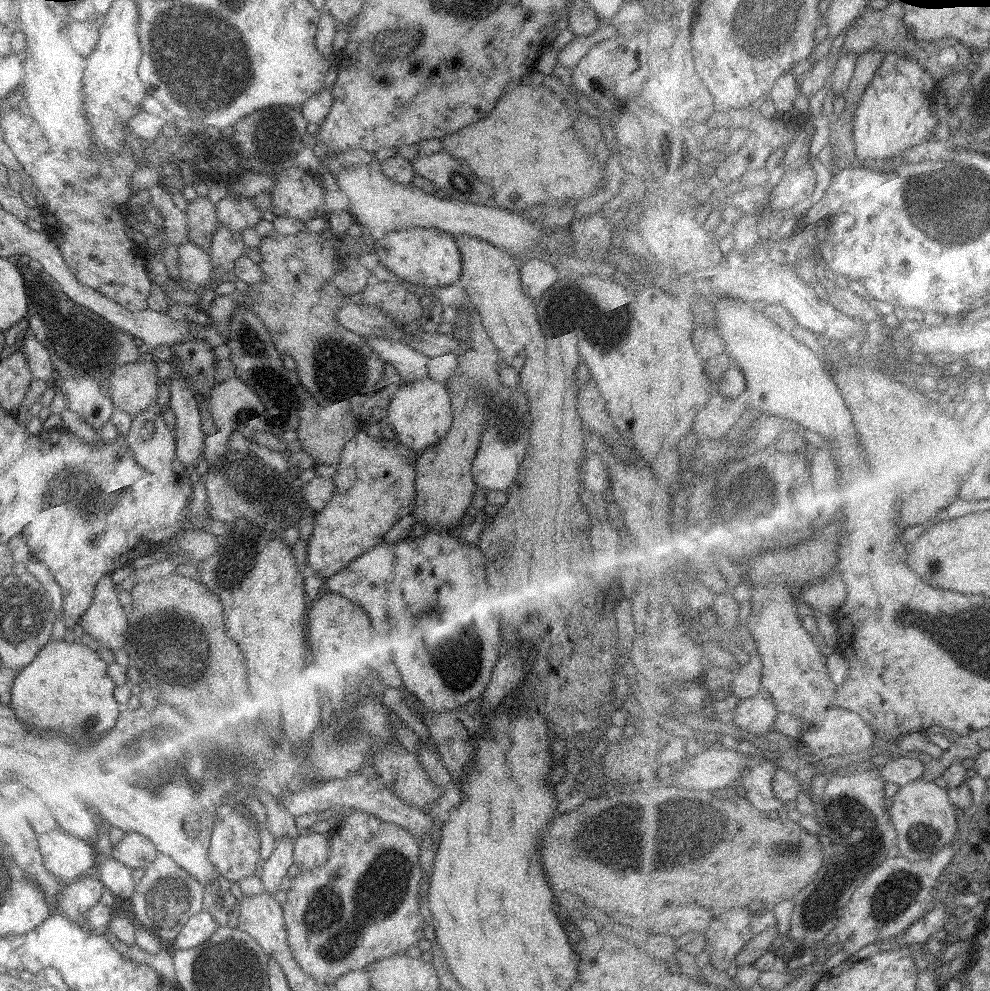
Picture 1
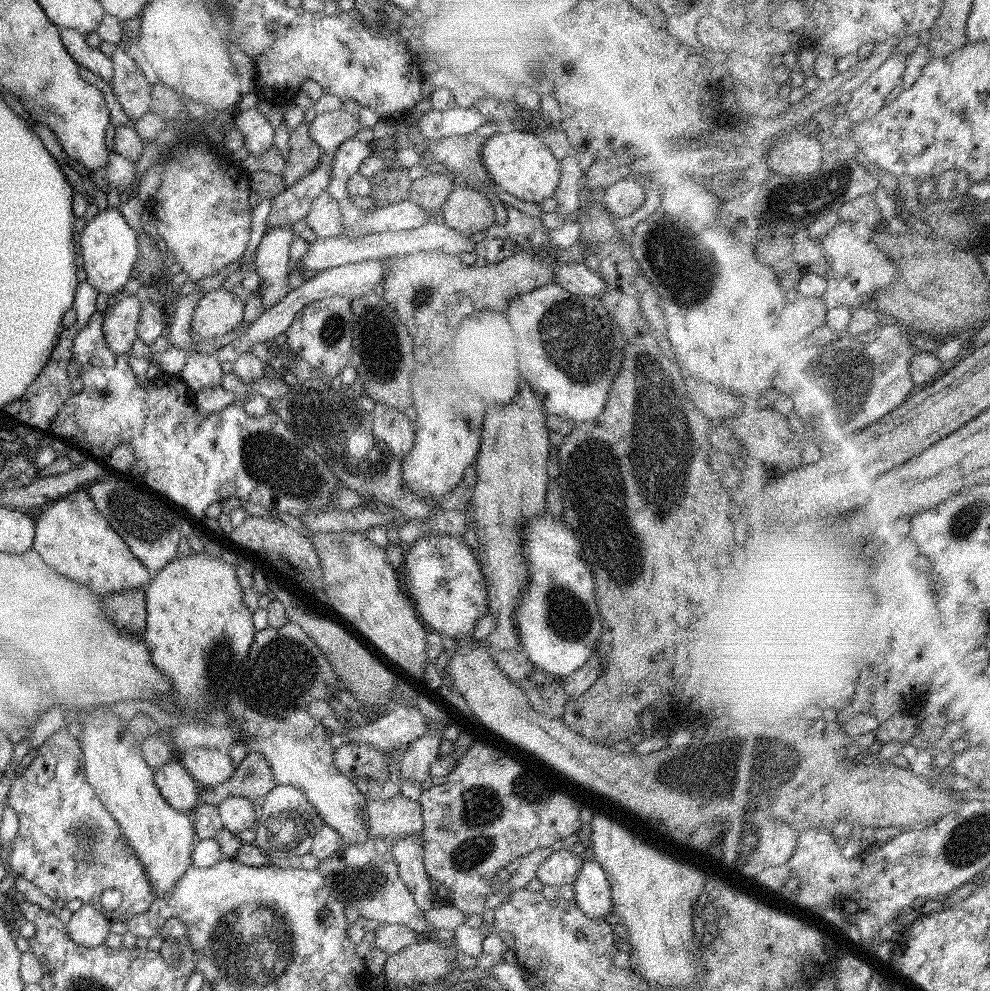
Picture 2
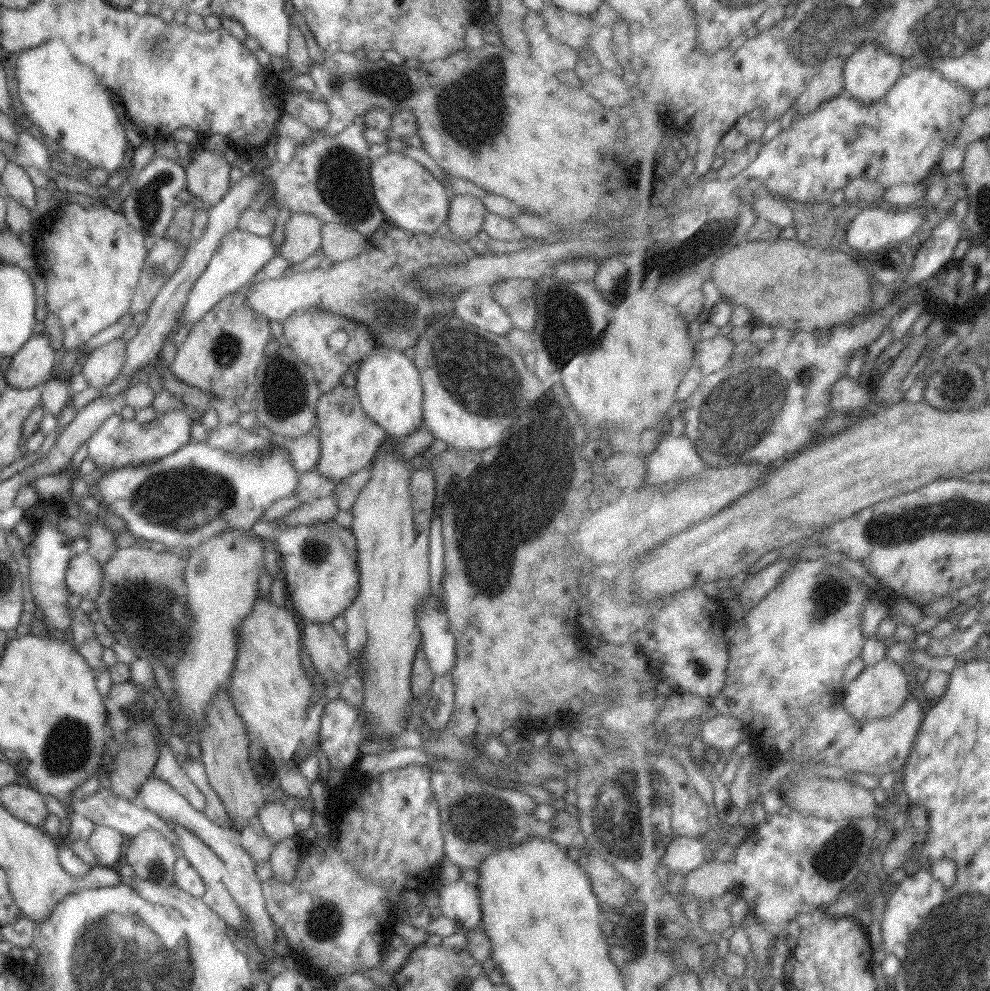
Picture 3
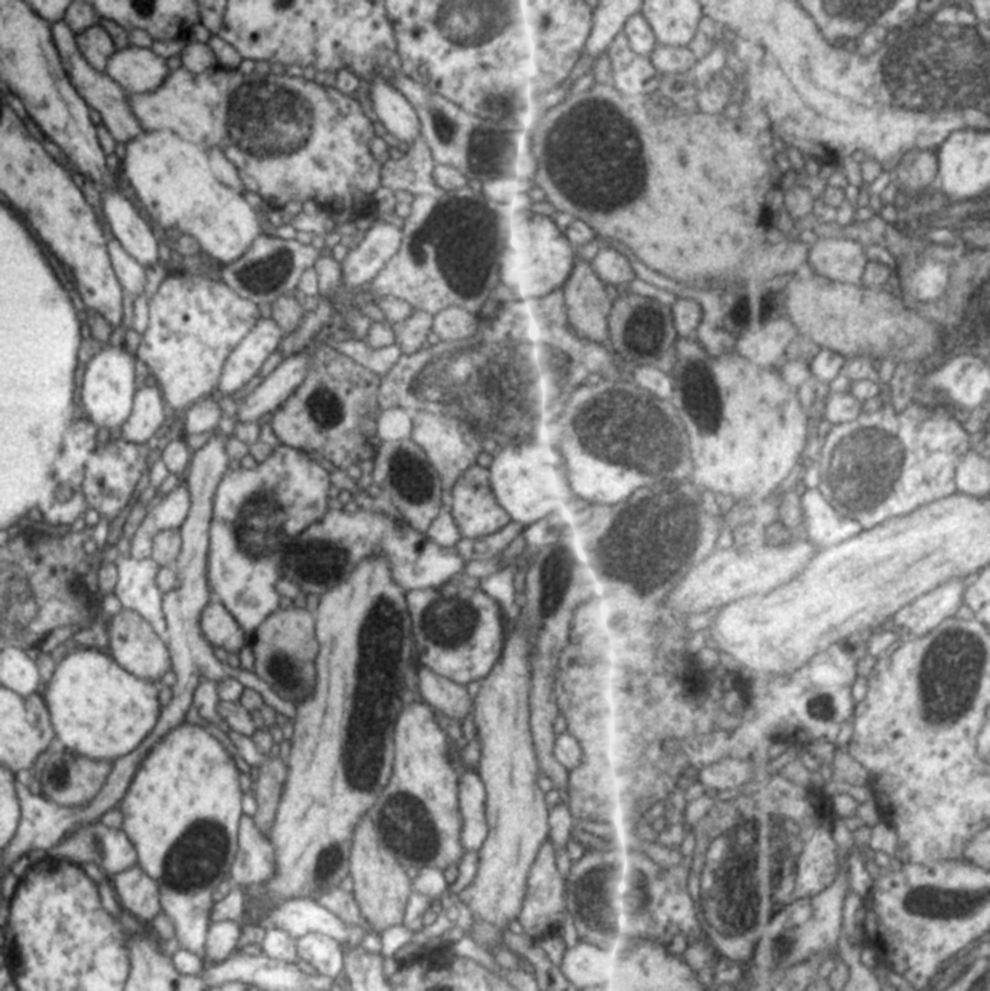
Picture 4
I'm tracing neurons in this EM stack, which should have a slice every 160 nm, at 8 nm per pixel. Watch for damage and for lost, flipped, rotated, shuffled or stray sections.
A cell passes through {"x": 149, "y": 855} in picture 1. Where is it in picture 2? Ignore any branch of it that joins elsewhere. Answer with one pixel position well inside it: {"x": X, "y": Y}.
{"x": 253, "y": 779}

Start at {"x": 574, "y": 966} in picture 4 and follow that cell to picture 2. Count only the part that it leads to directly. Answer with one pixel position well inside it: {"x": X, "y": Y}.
{"x": 591, "y": 892}

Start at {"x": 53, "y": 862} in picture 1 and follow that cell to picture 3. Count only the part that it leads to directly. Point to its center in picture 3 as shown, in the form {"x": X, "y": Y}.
{"x": 22, "y": 802}

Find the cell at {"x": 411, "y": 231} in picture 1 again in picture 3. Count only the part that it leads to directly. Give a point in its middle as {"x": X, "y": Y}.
{"x": 413, "y": 199}

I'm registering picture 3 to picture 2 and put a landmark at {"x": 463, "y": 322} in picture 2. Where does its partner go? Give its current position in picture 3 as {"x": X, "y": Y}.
{"x": 354, "y": 337}

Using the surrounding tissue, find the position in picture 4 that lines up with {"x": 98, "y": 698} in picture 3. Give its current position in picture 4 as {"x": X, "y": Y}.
{"x": 244, "y": 769}

